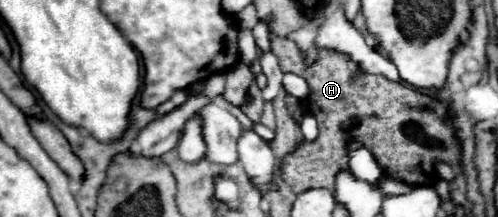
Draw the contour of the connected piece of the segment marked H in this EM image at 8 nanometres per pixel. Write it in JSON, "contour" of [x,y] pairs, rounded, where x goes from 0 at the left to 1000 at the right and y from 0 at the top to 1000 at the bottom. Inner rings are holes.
{"contour":[[[546,161],[542,189],[546,244],[558,263],[566,327],[582,327],[614,364],[622,401],[622,438],[614,465],[618,521],[635,539],[643,585],[643,622],[635,650],[610,659],[570,733],[566,825],[586,862],[590,889],[635,862],[671,889],[675,806],[683,788],[699,788],[703,659],[727,659],[751,714],[775,806],[819,853],[863,853],[863,834],[871,853],[876,742],[892,742],[916,788],[928,779],[928,659],[916,631],[916,594],[900,576],[900,475],[827,410],[823,392],[783,373],[771,346],[727,336],[723,355],[711,355],[711,336],[723,336],[723,309],[691,244],[643,226],[631,290],[614,300],[590,189],[562,180],[554,161]],[[699,548],[715,548],[715,567],[703,594],[687,594],[687,567]]]}

